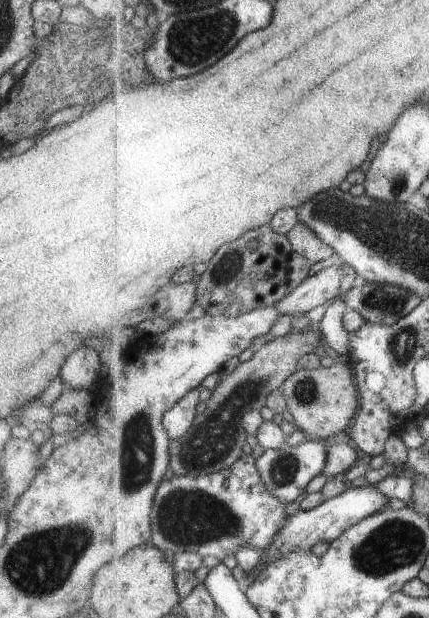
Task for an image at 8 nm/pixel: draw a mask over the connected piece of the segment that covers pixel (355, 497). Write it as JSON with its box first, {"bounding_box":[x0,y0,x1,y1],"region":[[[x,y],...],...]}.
{"bounding_box":[261,484,389,565],"region":[[[370,484],[365,487],[349,487],[346,493],[339,495],[333,499],[329,499],[326,503],[323,503],[320,507],[311,511],[299,510],[291,519],[289,523],[285,525],[285,529],[281,529],[281,533],[277,533],[275,541],[261,552],[263,561],[266,561],[266,565],[271,565],[279,559],[285,559],[289,555],[293,555],[295,551],[310,551],[318,543],[332,544],[344,535],[353,525],[357,525],[359,521],[383,511],[383,509],[389,509],[387,503],[389,503],[389,495],[385,495],[378,484]]]}

